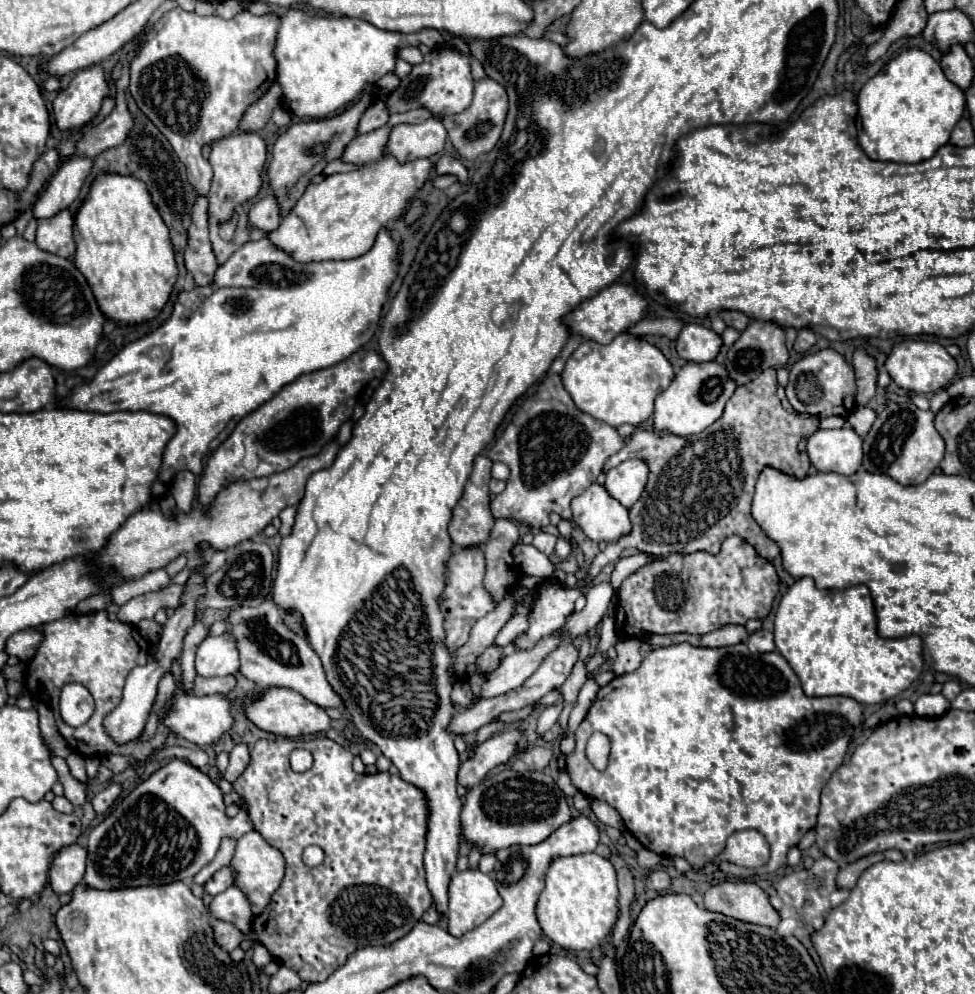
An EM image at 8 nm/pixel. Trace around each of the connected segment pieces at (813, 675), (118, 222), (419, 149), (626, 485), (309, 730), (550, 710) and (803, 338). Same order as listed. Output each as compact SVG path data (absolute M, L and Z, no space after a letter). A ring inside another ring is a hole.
M813 578L797 580L781 598L775 612L775 646L791 664L807 696L847 696L859 704L881 704L907 690L923 670L923 644L919 636L883 640L875 630L875 608L865 584L843 590L819 590Z
M103 172L95 176L87 198L83 200L75 214L73 235L77 244L73 262L91 284L91 290L95 292L99 308L103 308L105 316L117 322L133 324L151 320L163 310L177 280L177 264L169 240L169 228L165 226L161 214L157 212L157 206L153 204L147 184L143 180L113 172Z
M435 118L421 124L399 124L391 130L387 154L399 162L411 162L417 158L429 158L443 150L447 130Z
M627 460L607 472L605 488L625 508L631 508L647 484L647 464L643 460Z
M265 688L263 690L263 700L255 700L251 708L243 708L247 718L257 724L261 730L277 734L277 736L287 736L287 738L297 738L297 736L307 736L307 734L317 734L317 732L327 732L331 728L331 720L325 714L325 710L307 698L303 698L299 692L291 688Z
M557 704L557 706L547 706L547 708L541 712L539 722L537 722L537 734L539 734L539 738L557 722L561 708L563 708L563 704Z
M803 328L798 331L798 336L793 346L793 350L797 353L804 354L817 342L815 332L811 332L809 328Z

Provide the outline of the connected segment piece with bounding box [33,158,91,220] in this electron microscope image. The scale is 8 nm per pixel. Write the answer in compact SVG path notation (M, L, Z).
M69 160L65 162L59 172L51 178L45 192L39 196L33 218L53 218L61 210L69 208L69 204L77 198L85 176L91 170L91 160Z

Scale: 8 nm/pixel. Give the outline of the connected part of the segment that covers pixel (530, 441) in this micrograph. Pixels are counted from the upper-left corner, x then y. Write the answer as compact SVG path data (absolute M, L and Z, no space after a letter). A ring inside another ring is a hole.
M559 374L543 378L537 392L521 404L487 454L493 462L503 462L511 470L507 488L491 500L493 516L517 520L535 530L549 526L551 512L571 518L571 500L595 482L603 462L617 454L623 444L625 440L613 426L595 420L573 404Z

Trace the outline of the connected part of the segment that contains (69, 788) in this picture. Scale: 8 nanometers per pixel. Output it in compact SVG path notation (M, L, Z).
M53 754L53 756L51 756L51 762L53 762L53 766L55 766L57 774L59 774L59 782L61 782L63 788L65 788L65 798L67 798L73 806L83 806L83 804L85 804L85 798L87 798L85 786L71 776L69 766L67 766L67 762L65 762L63 758L59 758L59 756Z

